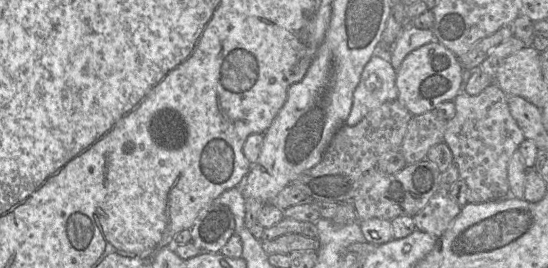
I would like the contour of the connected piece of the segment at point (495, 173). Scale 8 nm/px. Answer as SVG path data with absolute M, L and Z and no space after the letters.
M492 82L477 95L469 95L462 90L453 100L455 115L446 123L443 141L452 152L460 179L467 184L468 203L482 203L509 196L508 163L525 137L510 113L507 97L502 89L495 82Z

